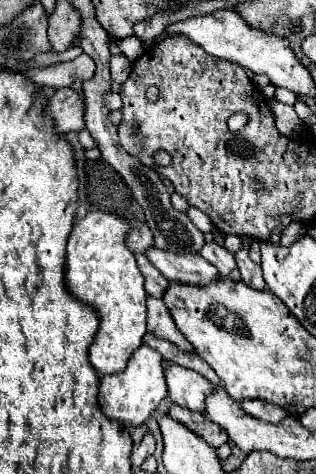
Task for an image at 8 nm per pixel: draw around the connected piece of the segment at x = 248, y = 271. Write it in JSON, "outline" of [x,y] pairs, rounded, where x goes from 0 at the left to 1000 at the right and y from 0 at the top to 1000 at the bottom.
{"outline":[[[763,500],[769,523],[741,536],[763,589],[801,605],[801,610],[839,610],[839,593],[826,580],[826,559],[794,551],[785,530],[794,506],[782,500]]]}

